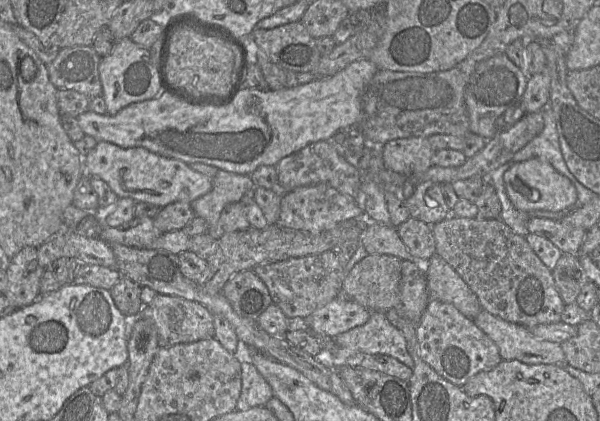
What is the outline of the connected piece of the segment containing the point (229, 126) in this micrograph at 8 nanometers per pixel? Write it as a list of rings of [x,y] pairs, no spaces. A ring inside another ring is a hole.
[[[369,59],[352,62],[332,76],[279,90],[244,88],[225,105],[190,104],[165,91],[154,99],[135,102],[115,115],[86,111],[77,117],[85,135],[121,148],[144,147],[158,155],[187,164],[204,163],[236,174],[251,175],[261,165],[276,166],[281,159],[318,141],[329,139],[341,128],[357,125],[362,114],[363,96],[378,71]]]

